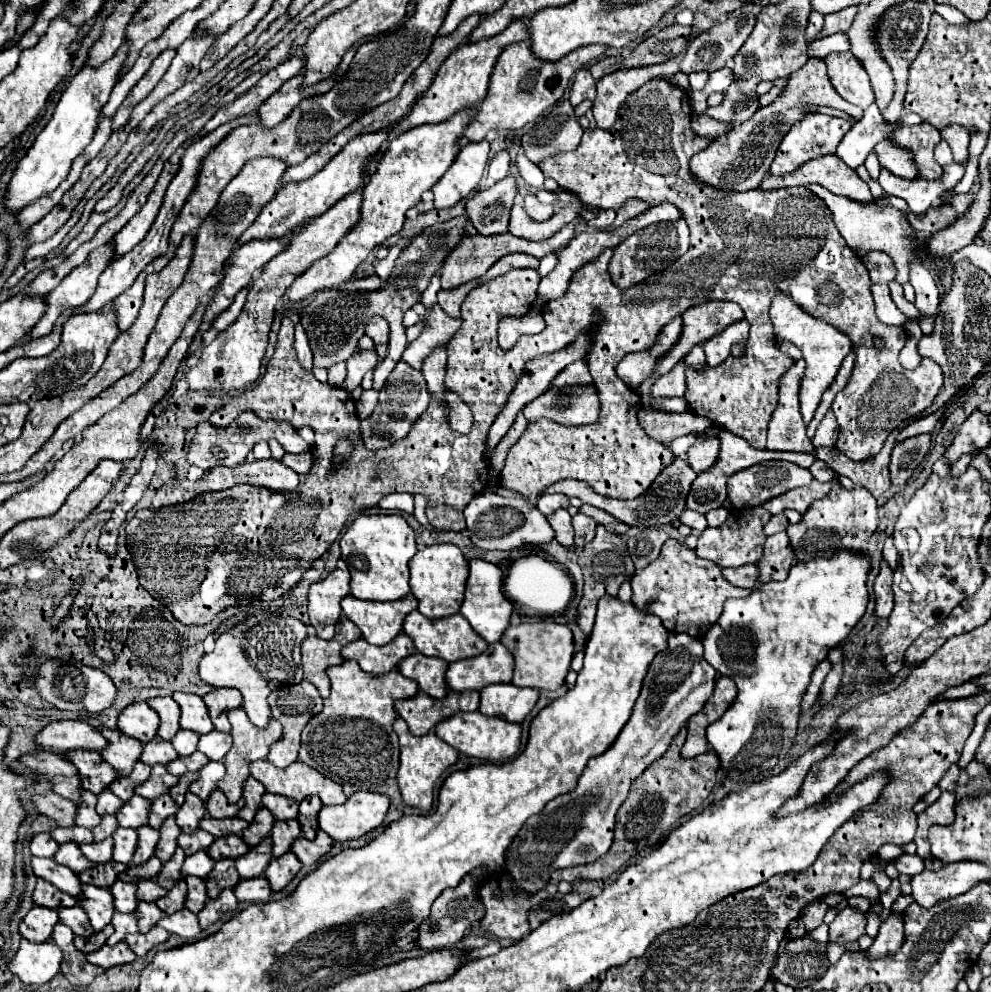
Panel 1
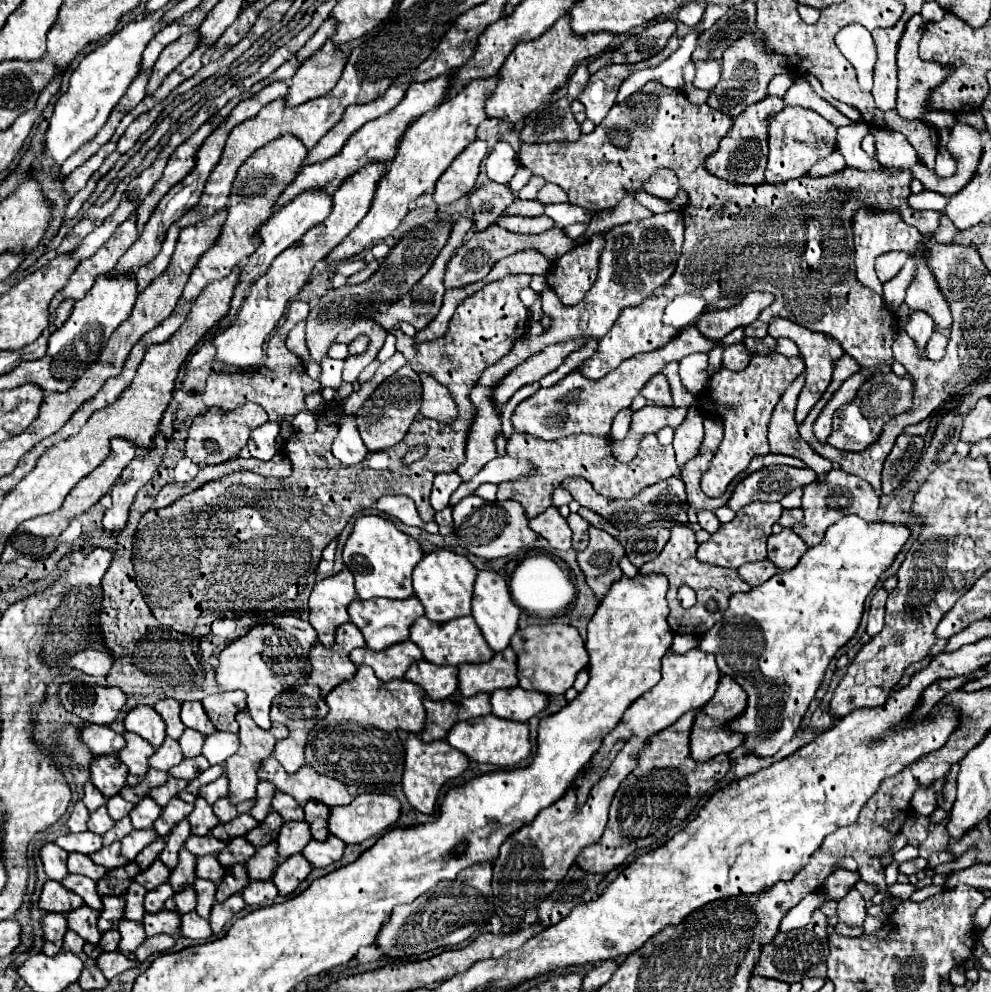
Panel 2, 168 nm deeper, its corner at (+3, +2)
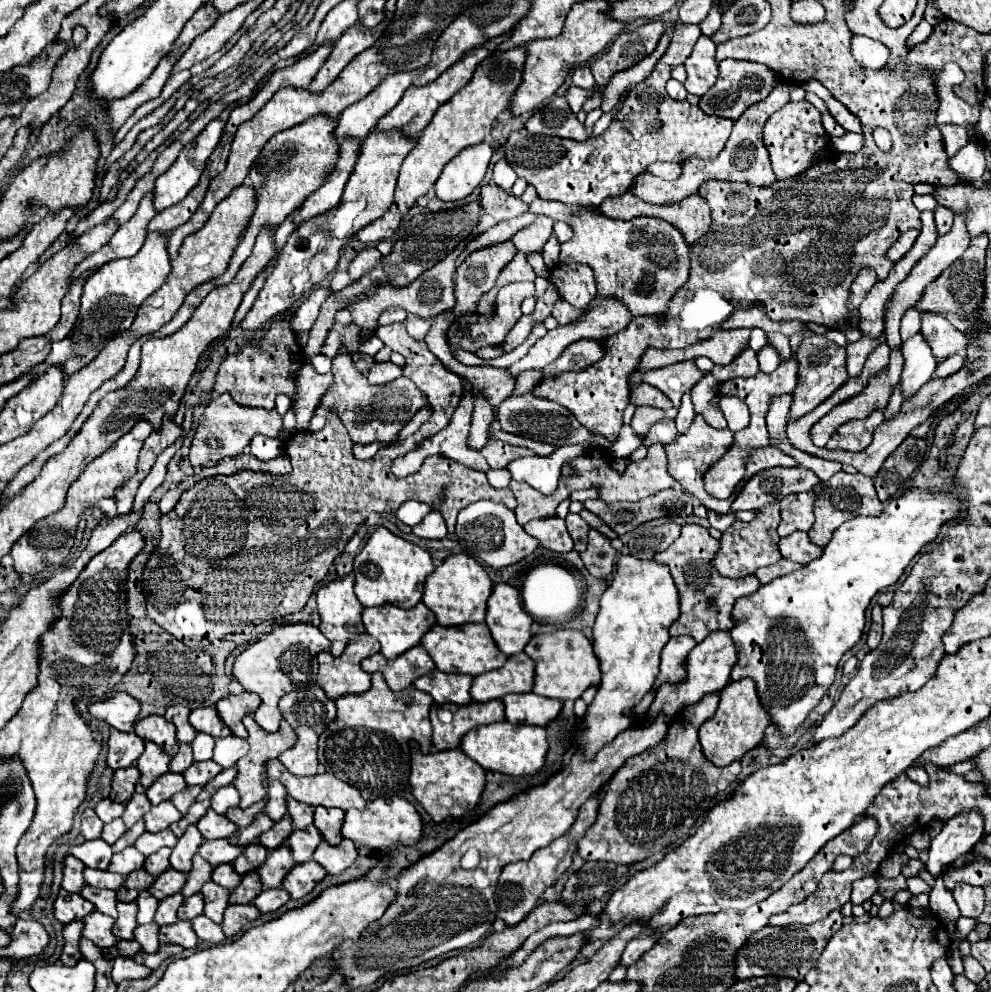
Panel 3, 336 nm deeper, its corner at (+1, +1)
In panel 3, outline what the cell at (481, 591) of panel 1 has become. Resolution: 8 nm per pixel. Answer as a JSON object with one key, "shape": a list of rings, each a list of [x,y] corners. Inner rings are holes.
{"shape":[[[494,584],[488,598],[486,624],[496,646],[506,656],[522,652],[532,636],[532,616],[524,612],[518,590],[510,584]]]}

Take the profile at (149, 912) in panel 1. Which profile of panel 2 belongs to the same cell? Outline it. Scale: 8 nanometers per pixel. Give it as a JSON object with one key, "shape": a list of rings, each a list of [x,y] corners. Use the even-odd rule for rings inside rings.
{"shape":[[[164,909],[164,911],[156,913],[156,915],[146,913],[146,917],[144,917],[144,927],[146,927],[146,935],[148,935],[148,937],[160,935],[160,933],[178,935],[178,933],[180,933],[180,917],[178,917],[178,913],[168,911],[168,909]]]}

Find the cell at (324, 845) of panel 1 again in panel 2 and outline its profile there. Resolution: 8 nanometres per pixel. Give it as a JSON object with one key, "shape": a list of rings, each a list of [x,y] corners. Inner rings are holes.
{"shape":[[[328,835],[326,841],[314,841],[308,843],[302,851],[302,855],[314,865],[314,867],[328,867],[334,861],[340,861],[344,855],[344,843],[336,839],[334,835]]]}

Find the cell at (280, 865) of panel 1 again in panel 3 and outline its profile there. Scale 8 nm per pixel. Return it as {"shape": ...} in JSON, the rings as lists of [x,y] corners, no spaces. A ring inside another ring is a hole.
{"shape":[[[310,860],[306,864],[296,864],[286,874],[282,888],[290,894],[290,898],[298,900],[298,898],[306,896],[316,886],[316,882],[320,882],[324,876],[326,876],[326,870],[318,862]]]}

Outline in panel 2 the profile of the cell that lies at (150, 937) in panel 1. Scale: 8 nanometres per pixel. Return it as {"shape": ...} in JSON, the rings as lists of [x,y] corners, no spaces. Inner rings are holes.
{"shape":[[[154,935],[154,937],[148,937],[148,939],[144,941],[144,945],[134,951],[134,955],[136,955],[136,959],[142,963],[142,961],[146,961],[150,955],[154,955],[154,953],[164,953],[164,951],[172,949],[174,943],[176,943],[176,939],[170,937],[170,935],[158,935],[158,937]]]}

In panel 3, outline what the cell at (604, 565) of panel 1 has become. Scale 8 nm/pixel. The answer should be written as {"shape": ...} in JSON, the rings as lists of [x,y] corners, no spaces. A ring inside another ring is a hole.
{"shape":[[[590,530],[588,536],[588,548],[580,554],[586,570],[600,580],[606,580],[612,570],[614,570],[614,560],[616,560],[616,550],[610,546],[610,540],[600,534],[598,530]]]}

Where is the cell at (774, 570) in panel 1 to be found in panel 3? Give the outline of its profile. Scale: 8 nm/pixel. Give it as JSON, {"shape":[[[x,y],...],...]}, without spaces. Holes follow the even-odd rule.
{"shape":[[[794,532],[786,538],[780,538],[778,550],[780,550],[784,560],[792,560],[792,562],[802,564],[802,566],[812,562],[814,558],[818,558],[822,554],[822,548],[816,546],[814,542],[810,542],[806,532]]]}

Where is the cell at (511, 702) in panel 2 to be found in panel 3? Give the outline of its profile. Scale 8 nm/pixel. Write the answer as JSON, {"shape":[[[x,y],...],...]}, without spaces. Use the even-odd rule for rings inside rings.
{"shape":[[[532,692],[518,694],[518,696],[504,696],[502,702],[506,706],[506,720],[510,724],[546,726],[550,720],[558,716],[562,708],[562,702],[536,696]]]}

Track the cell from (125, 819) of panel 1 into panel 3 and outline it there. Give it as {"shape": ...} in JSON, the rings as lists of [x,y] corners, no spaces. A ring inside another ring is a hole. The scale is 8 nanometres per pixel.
{"shape":[[[162,802],[158,806],[152,806],[148,810],[148,814],[144,814],[144,822],[146,822],[146,830],[148,832],[166,830],[178,818],[182,818],[182,814],[174,808],[172,802]]]}

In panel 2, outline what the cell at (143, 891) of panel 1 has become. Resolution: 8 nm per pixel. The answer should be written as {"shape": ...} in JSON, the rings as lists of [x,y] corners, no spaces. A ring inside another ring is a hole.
{"shape":[[[164,883],[164,885],[160,885],[158,889],[154,889],[154,891],[148,891],[148,893],[146,893],[144,909],[146,909],[148,913],[162,911],[162,909],[164,909],[164,901],[166,901],[166,899],[170,899],[172,895],[174,895],[174,889],[172,889],[168,883]]]}

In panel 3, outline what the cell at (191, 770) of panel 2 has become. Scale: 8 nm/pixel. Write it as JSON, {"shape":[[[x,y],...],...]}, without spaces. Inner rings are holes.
{"shape":[[[206,760],[206,762],[194,762],[188,770],[182,772],[182,776],[184,776],[186,784],[200,784],[200,786],[204,786],[220,770],[222,770],[222,766],[218,766],[214,760]]]}

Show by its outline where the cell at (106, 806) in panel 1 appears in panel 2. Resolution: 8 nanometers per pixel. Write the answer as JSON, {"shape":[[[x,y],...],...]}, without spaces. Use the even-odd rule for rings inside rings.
{"shape":[[[114,795],[114,797],[110,797],[110,799],[108,799],[106,807],[108,807],[110,817],[112,817],[114,821],[118,821],[120,817],[126,817],[126,815],[132,811],[134,803],[128,803],[128,801],[124,801],[120,795]]]}

